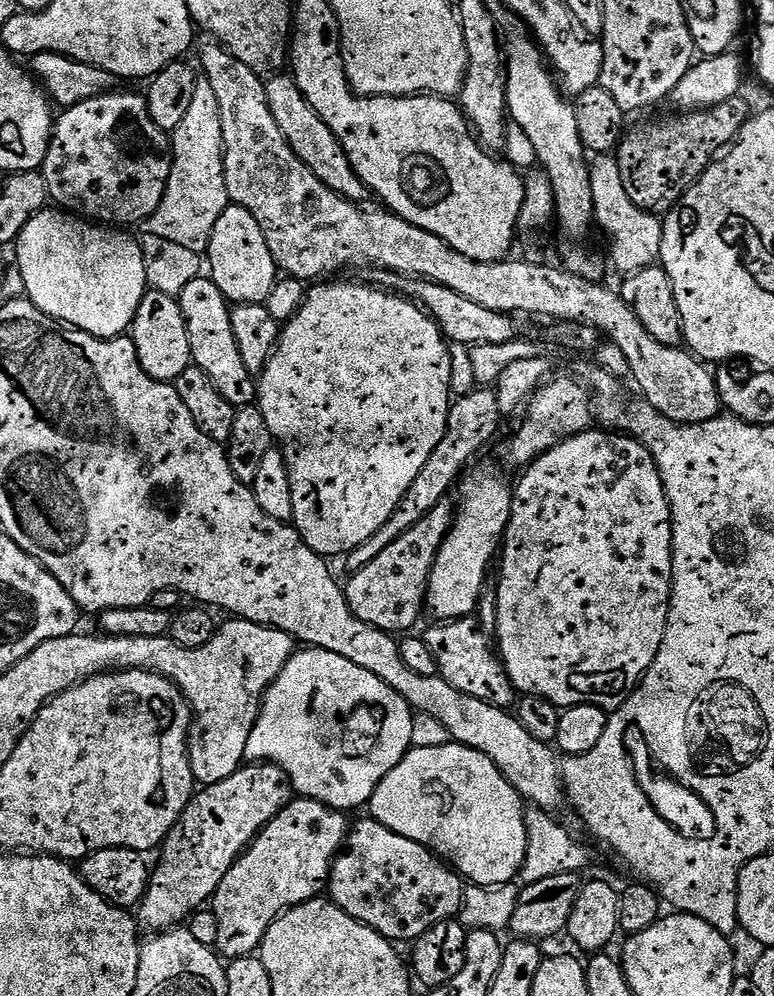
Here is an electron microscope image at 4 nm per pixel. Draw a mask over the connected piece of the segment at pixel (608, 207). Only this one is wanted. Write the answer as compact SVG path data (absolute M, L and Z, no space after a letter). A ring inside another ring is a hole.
M594 152L587 157L588 169L590 170L590 178L592 179L592 193L594 194L594 202L596 203L596 218L594 221L597 229L608 235L608 240L612 243L612 260L610 256L610 264L617 268L618 271L624 272L625 277L641 272L643 268L653 267L660 259L660 251L662 250L662 230L664 225L661 217L654 212L647 212L638 206L634 206L630 194L626 194L626 185L622 182L622 174L618 170L618 162L615 155L611 152Z

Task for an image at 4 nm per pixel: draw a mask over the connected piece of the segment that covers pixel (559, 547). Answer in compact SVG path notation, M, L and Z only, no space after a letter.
M600 430L604 432L596 431L579 432L577 436L571 436L569 440L563 440L558 446L549 448L533 464L529 464L527 468L523 469L521 476L524 477L520 481L515 481L512 493L512 517L508 519L508 529L505 530L502 541L502 555L498 560L498 568L500 564L500 581L494 585L496 594L496 630L494 640L498 645L500 659L504 661L506 670L510 674L510 682L516 687L517 693L546 698L561 710L573 708L579 704L593 704L605 710L621 708L627 702L628 695L639 686L640 680L646 674L649 666L654 662L654 658L662 646L662 638L666 634L666 622L668 621L668 611L670 610L670 602L672 601L672 511L668 505L668 499L664 496L664 487L662 486L662 478L660 477L658 466L654 462L654 458L650 454L648 447L645 444L641 444L639 440L627 434L617 434L612 430Z

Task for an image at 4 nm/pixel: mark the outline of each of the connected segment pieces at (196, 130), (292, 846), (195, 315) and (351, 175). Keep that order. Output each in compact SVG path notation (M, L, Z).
M200 78L196 81L196 89L194 90L194 98L190 102L190 110L186 114L186 118L182 118L182 126L178 126L176 131L171 133L172 142L172 169L170 170L170 178L166 186L166 194L162 198L162 202L158 206L158 210L154 210L154 214L150 214L150 218L143 221L142 228L145 233L154 238L167 238L169 242L176 243L177 246L186 246L186 250L194 250L195 252L207 253L208 243L210 242L210 234L214 230L214 222L218 222L218 218L222 218L222 210L226 210L229 206L228 191L226 190L226 178L224 177L224 143L222 142L222 118L220 117L220 106L218 98L214 94L214 86L206 78Z
M294 798L244 849L243 856L228 871L226 878L222 878L216 895L210 901L210 909L216 915L214 948L225 961L231 962L259 953L266 930L270 930L278 917L290 908L317 899L325 891L328 876L332 872L332 862L348 839L350 820L344 816L347 815L343 811L329 808L317 800Z
M201 274L194 278L182 290L178 297L182 318L186 318L186 334L190 338L190 354L192 364L202 369L210 382L218 386L218 394L226 398L238 410L255 405L258 400L258 384L242 363L242 354L238 351L238 341L234 338L232 325L232 308L228 299L214 286L207 275Z
M290 74L269 76L264 89L270 114L274 114L274 122L278 122L278 130L282 130L290 150L298 154L298 158L312 171L314 178L318 178L330 190L348 200L367 201L364 200L370 196L367 186L358 178L354 166L350 164L350 158L334 136L334 130L330 130L330 126L326 126L322 118L318 118L318 110L314 110L314 106L306 102L306 94L302 94L294 77Z

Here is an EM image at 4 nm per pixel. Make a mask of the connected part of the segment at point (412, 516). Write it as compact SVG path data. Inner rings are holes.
M490 388L474 390L476 391L462 398L457 397L452 402L448 410L446 434L443 435L442 441L438 442L430 458L426 460L425 466L419 471L394 514L387 519L386 524L378 530L374 538L368 539L362 546L345 555L347 573L362 570L362 567L382 554L391 542L400 538L406 530L410 530L410 527L420 522L438 502L444 500L450 494L448 493L450 488L452 486L454 488L459 481L458 476L470 460L495 436L500 419L502 419L495 391Z

